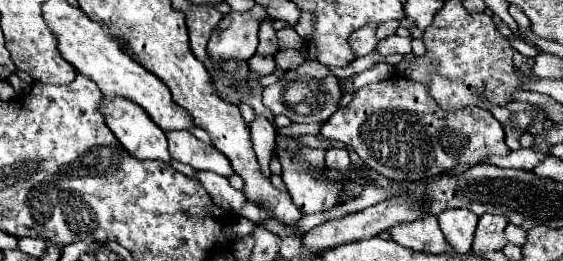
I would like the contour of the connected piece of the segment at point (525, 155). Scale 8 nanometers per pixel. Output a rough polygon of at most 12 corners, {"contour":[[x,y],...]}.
{"contour":[[520,148],[508,156],[490,156],[484,164],[532,170],[546,154]]}

